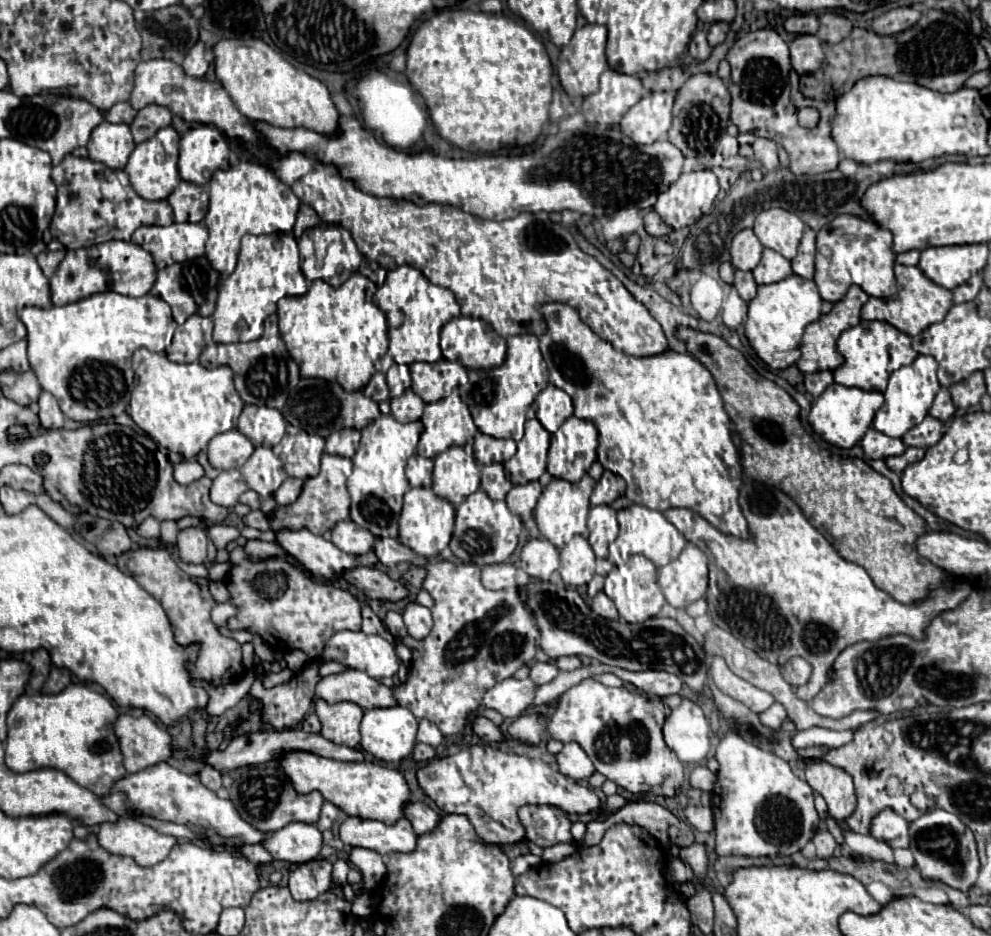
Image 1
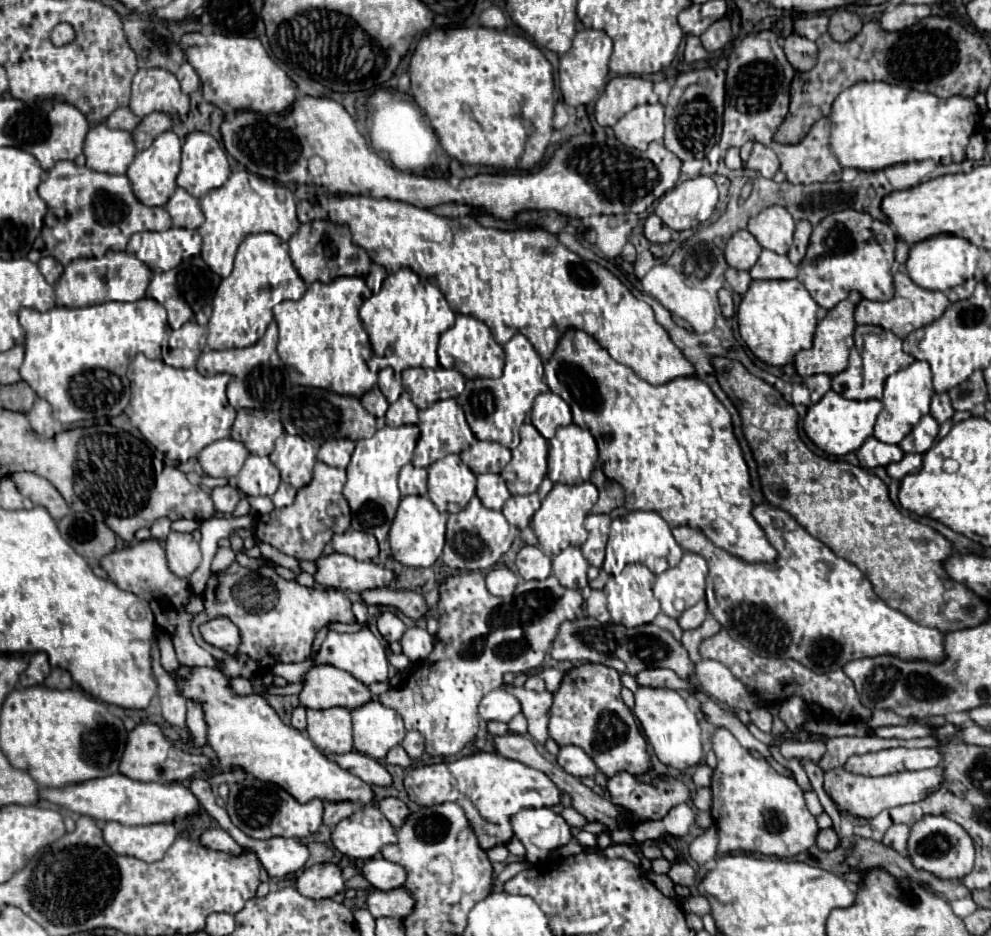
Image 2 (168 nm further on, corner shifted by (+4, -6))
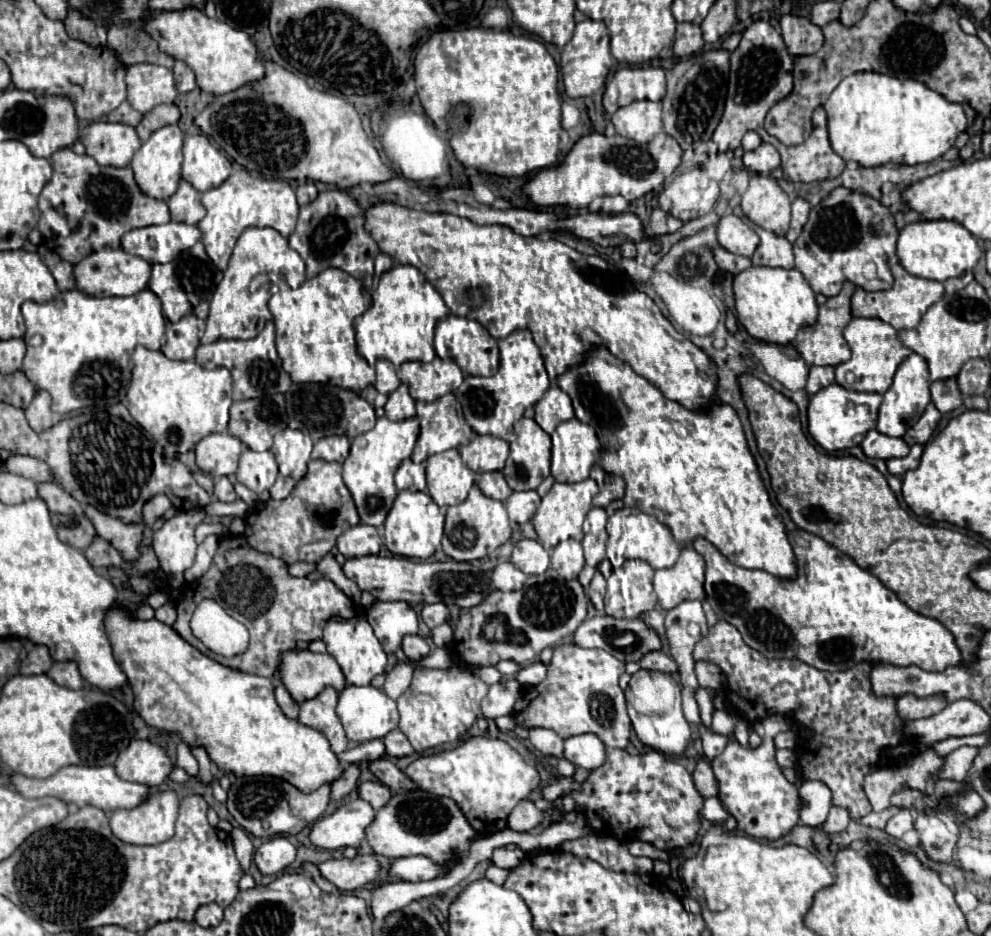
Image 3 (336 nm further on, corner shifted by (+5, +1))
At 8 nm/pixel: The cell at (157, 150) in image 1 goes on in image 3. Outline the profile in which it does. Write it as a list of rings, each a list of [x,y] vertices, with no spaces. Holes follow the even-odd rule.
[[[171,124],[171,126],[159,128],[157,132],[153,132],[153,136],[147,142],[143,142],[141,148],[133,154],[131,170],[135,174],[135,180],[137,180],[137,186],[141,188],[141,192],[145,192],[147,196],[159,198],[159,200],[169,200],[173,196],[173,192],[177,190],[177,184],[181,180],[183,138],[185,138],[185,134],[179,130],[179,126]]]

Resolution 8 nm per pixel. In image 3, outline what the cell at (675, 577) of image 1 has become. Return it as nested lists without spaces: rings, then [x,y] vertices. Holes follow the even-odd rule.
[[[691,546],[681,550],[679,560],[671,568],[655,572],[655,592],[663,610],[671,610],[683,600],[703,600],[705,560]]]

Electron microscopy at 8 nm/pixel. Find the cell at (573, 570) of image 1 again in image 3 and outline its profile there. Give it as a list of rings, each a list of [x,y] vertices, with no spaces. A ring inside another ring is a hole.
[[[565,540],[553,548],[551,568],[555,568],[565,580],[577,578],[583,566],[585,566],[585,558],[583,558],[583,548],[579,542]]]

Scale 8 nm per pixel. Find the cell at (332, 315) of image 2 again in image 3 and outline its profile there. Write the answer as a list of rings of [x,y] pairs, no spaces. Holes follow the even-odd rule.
[[[327,268],[325,272],[317,274],[315,278],[305,280],[299,288],[281,286],[281,292],[277,292],[269,300],[269,310],[273,314],[275,330],[277,330],[277,352],[283,360],[283,368],[289,372],[293,382],[321,382],[331,384],[339,388],[347,388],[353,392],[361,392],[369,384],[375,382],[375,368],[367,364],[367,360],[357,352],[355,344],[355,330],[353,320],[361,312],[365,312],[371,306],[371,292],[361,284],[361,280],[349,276],[347,272],[341,272],[337,268]]]

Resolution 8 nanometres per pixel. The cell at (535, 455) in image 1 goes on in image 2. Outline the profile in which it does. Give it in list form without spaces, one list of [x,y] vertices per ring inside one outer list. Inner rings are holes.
[[[524,423],[520,429],[520,445],[512,451],[512,461],[502,469],[502,477],[512,495],[534,493],[546,477],[548,441],[536,431],[532,423]]]

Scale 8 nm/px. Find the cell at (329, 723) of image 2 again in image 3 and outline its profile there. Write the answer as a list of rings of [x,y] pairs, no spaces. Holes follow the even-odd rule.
[[[325,688],[319,696],[307,700],[301,704],[299,722],[323,732],[327,740],[331,742],[331,750],[335,754],[341,754],[347,750],[347,736],[341,726],[341,720],[337,716],[337,700],[339,694],[335,688]]]

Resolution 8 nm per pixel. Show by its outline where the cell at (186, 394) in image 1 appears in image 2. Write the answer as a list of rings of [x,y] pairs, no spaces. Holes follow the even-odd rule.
[[[163,351],[158,359],[148,359],[144,355],[136,355],[132,359],[132,397],[124,413],[130,417],[130,423],[140,431],[148,444],[168,455],[170,459],[184,463],[192,457],[198,459],[200,451],[206,445],[220,439],[232,439],[230,431],[238,409],[234,409],[228,401],[230,375],[218,373],[212,377],[204,377],[196,371],[196,365],[170,367],[162,363],[164,353],[166,351]]]

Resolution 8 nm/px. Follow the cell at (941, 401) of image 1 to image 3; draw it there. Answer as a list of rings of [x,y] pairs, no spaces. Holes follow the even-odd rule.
[[[955,380],[933,382],[931,384],[931,400],[941,414],[951,412],[963,404],[963,398],[961,398],[961,392],[959,392]]]

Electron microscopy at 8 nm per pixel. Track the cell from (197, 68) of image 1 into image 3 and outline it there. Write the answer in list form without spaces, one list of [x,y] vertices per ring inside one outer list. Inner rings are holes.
[[[177,60],[173,72],[175,72],[175,86],[179,92],[191,92],[195,88],[195,74],[185,62]]]

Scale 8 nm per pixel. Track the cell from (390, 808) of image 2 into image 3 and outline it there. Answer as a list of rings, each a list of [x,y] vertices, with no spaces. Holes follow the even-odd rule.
[[[363,782],[359,786],[359,796],[367,800],[375,810],[381,810],[391,800],[391,790],[381,782]]]

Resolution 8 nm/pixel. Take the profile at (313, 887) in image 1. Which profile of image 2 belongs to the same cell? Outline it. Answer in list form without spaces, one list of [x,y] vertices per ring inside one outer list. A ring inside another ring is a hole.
[[[318,863],[298,877],[296,889],[310,899],[326,899],[334,897],[336,893],[342,893],[346,889],[346,881],[338,865]]]

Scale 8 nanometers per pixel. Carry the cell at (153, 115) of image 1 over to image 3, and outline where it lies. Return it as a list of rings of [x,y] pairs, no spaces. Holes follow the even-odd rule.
[[[159,104],[143,116],[141,124],[137,126],[137,136],[141,138],[141,142],[145,142],[155,130],[177,122],[179,122],[179,108],[175,104]]]

